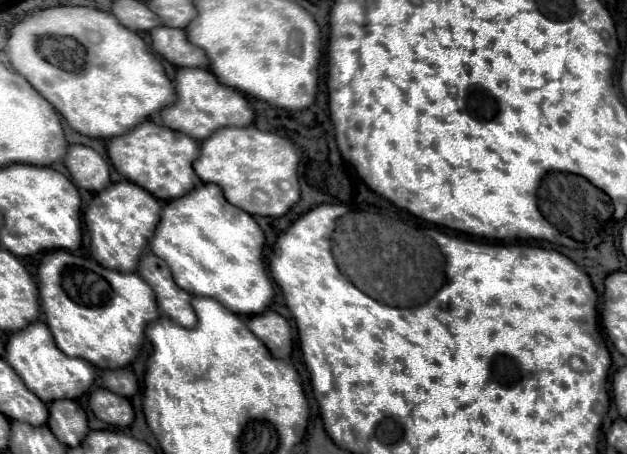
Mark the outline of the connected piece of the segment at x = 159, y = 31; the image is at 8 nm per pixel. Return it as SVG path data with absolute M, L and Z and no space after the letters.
M155 27L151 31L151 39L153 39L153 51L157 55L163 55L177 67L207 67L209 63L205 51L189 43L183 29Z

